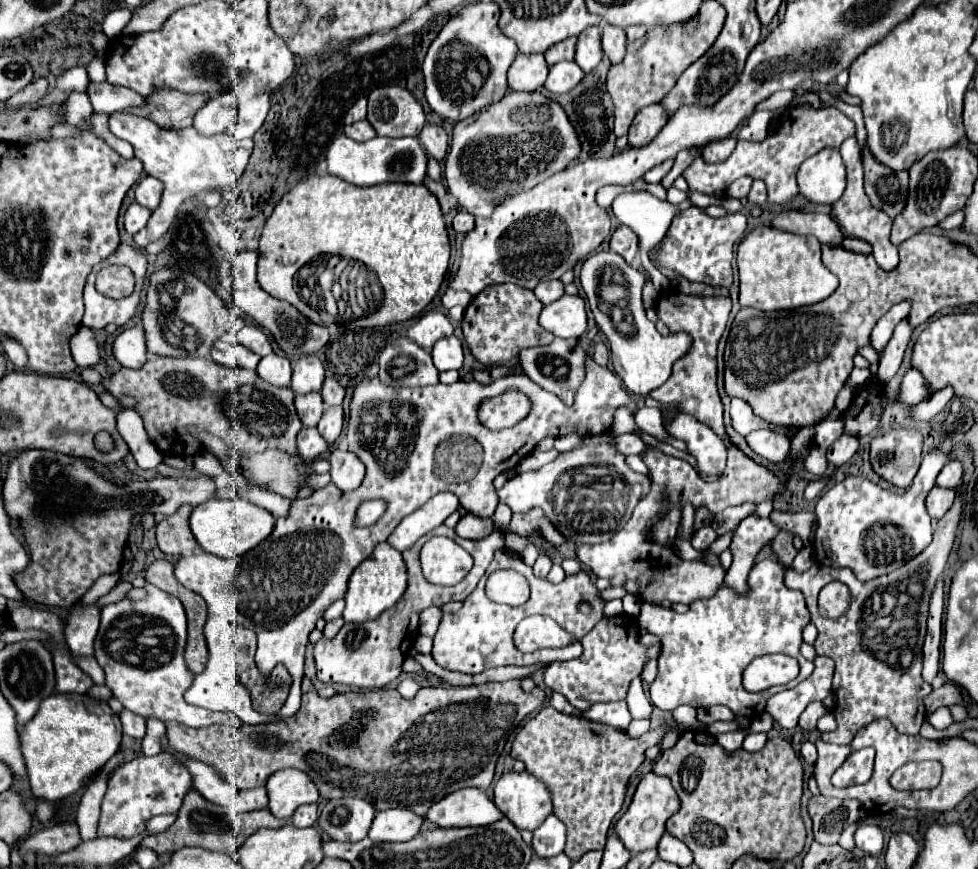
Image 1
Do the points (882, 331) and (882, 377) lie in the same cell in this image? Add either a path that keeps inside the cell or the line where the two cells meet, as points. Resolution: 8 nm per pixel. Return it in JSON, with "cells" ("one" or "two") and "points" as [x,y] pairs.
{"cells":"two","points":[[879,359],[883,356],[897,323],[908,317]]}

